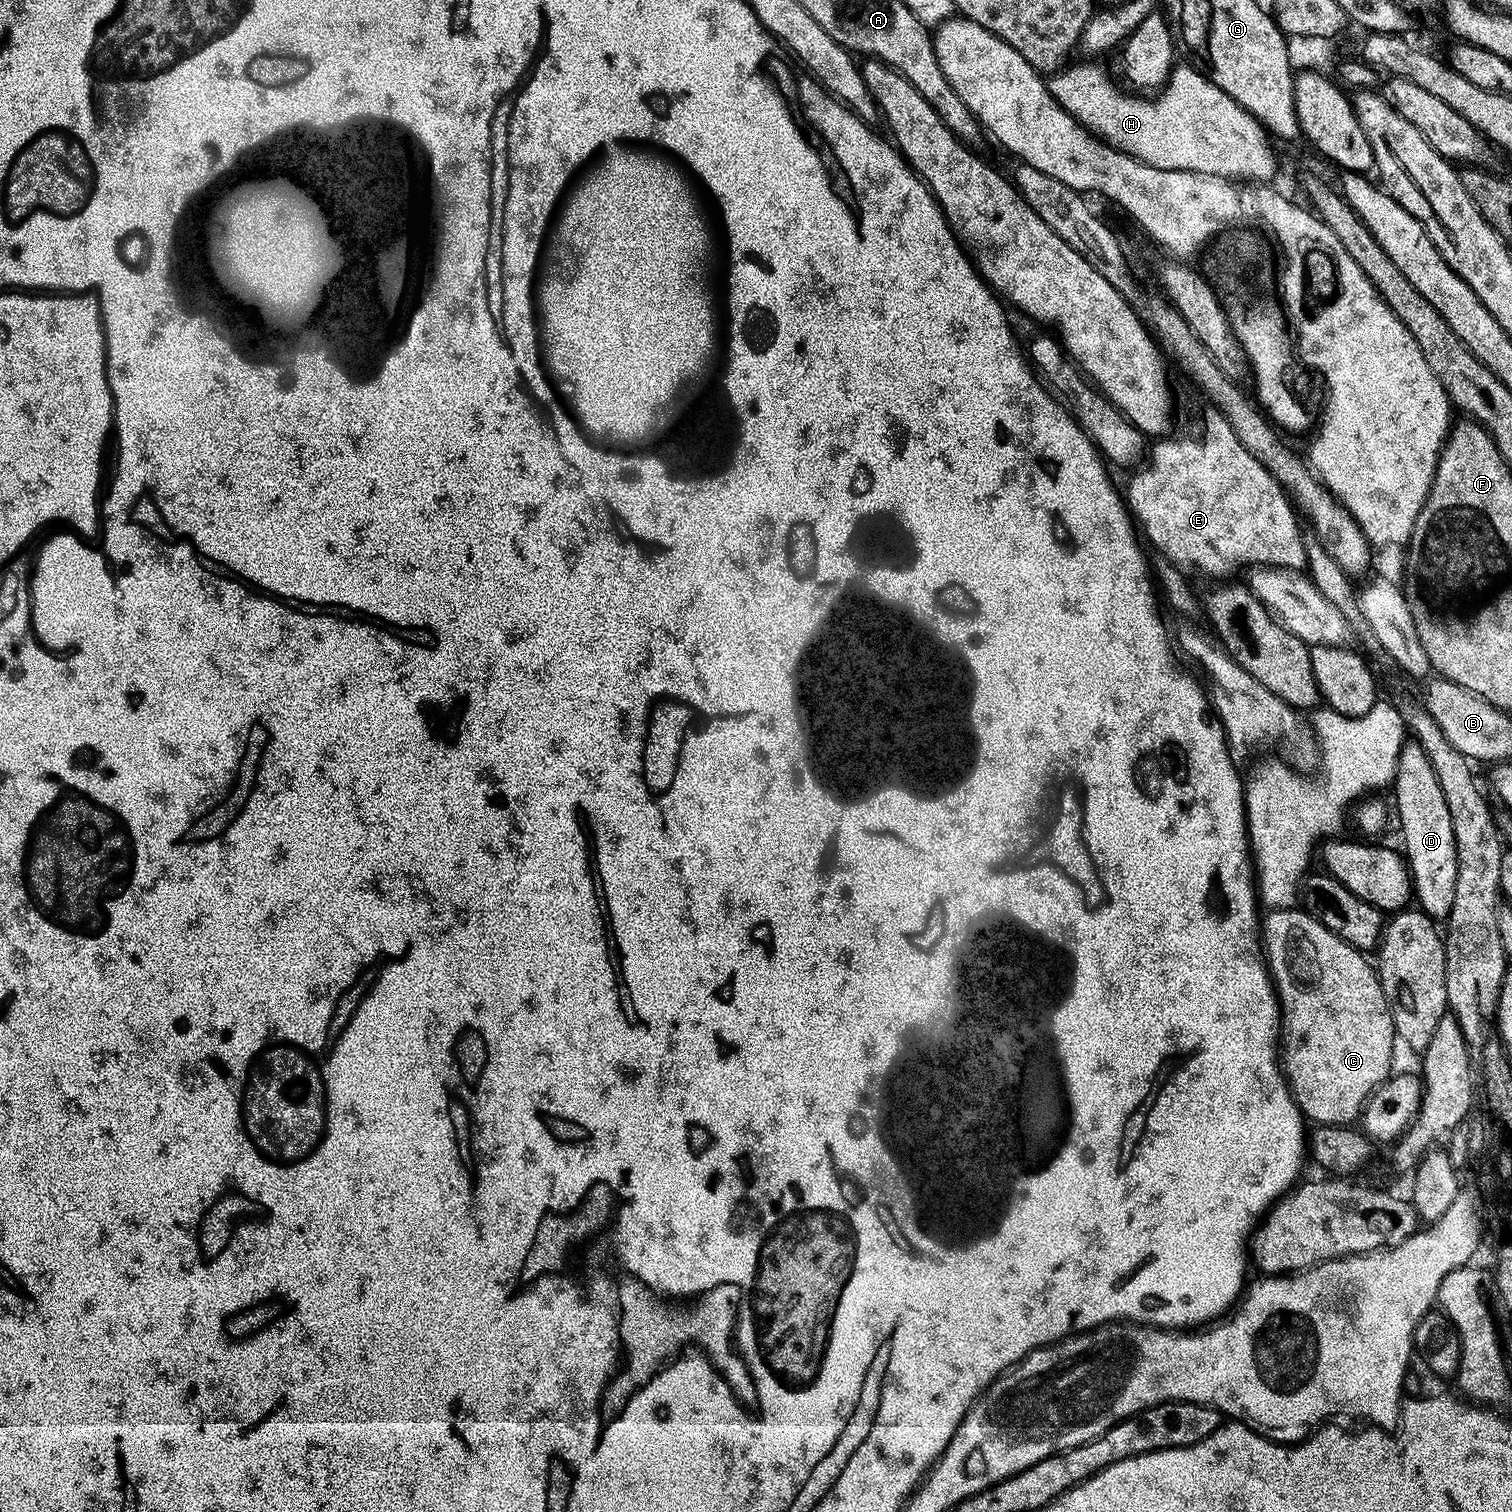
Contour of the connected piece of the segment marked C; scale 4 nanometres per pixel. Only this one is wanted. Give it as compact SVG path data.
M1300 906L1269 911L1262 920L1262 944L1282 1009L1282 1064L1292 1096L1313 1125L1351 1125L1374 1089L1393 1071L1392 1047L1398 1044L1392 1012L1373 961L1338 938L1334 930L1326 930Z

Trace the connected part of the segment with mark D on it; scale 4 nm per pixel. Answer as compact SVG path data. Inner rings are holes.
M1417 742L1405 743L1400 750L1395 788L1394 816L1400 819L1400 832L1404 835L1402 852L1412 874L1415 903L1428 916L1447 918L1454 906L1454 882L1458 878L1454 826L1450 826L1450 809L1446 807L1442 786L1438 786L1438 774L1434 774L1430 758L1426 758Z

